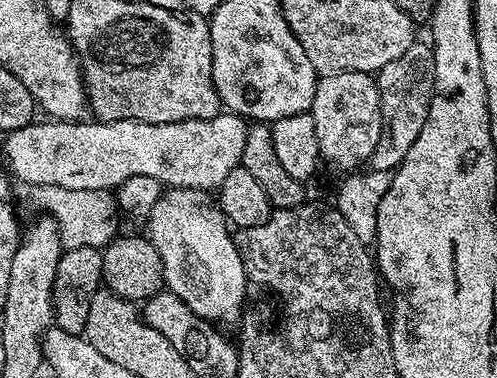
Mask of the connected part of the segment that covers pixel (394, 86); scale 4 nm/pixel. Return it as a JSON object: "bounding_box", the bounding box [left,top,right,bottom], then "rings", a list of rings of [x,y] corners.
{"bounding_box":[368,41,434,172],"rings":[[[415,41],[404,52],[404,57],[396,57],[396,61],[388,61],[388,65],[379,69],[376,82],[380,93],[382,132],[368,163],[376,170],[393,172],[408,157],[408,149],[412,149],[416,137],[420,137],[420,129],[424,129],[424,121],[428,117],[430,99],[434,95],[434,52],[431,44]]]}

